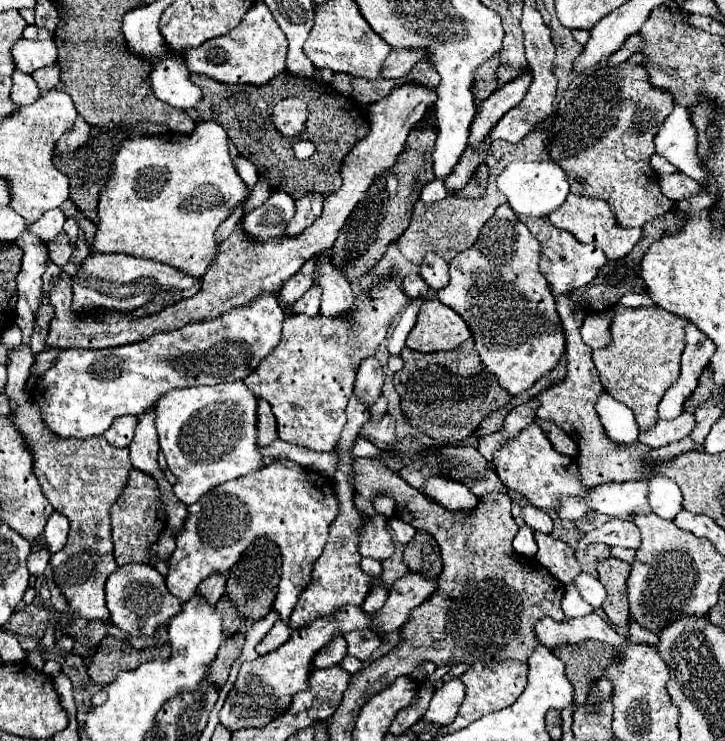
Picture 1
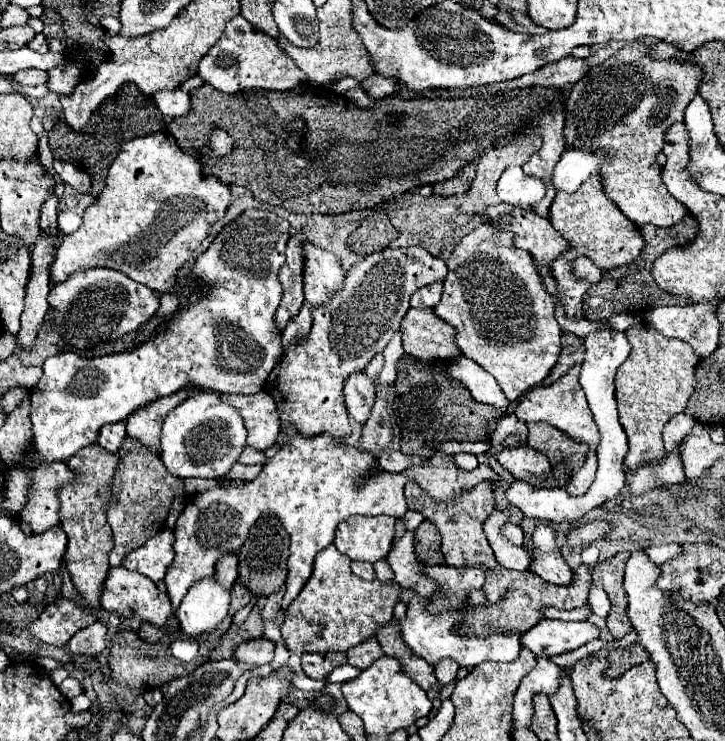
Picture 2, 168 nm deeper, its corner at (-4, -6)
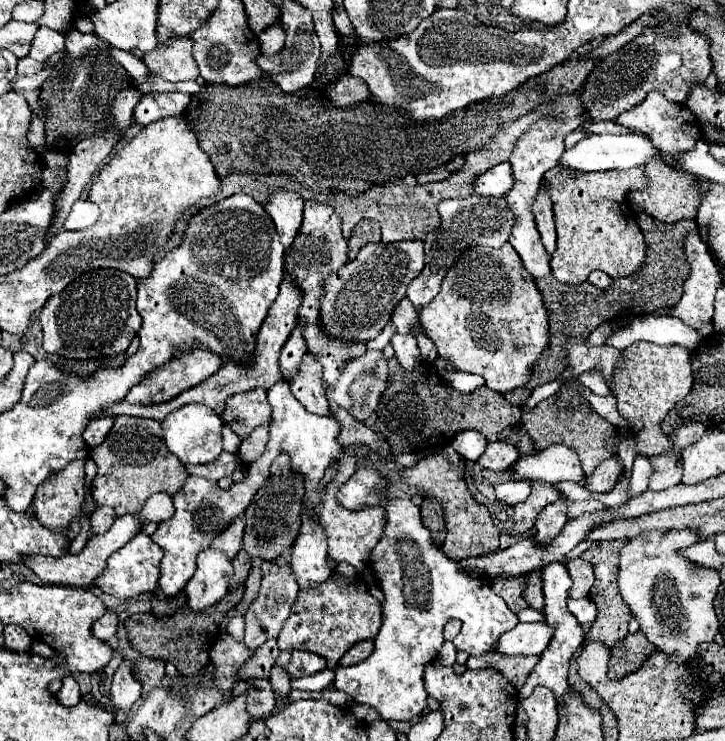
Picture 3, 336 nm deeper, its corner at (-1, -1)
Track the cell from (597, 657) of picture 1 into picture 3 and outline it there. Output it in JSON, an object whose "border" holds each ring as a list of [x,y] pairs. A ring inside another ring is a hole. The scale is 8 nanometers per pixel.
{"border":[[[641,631],[637,633],[627,633],[623,641],[619,641],[611,649],[611,659],[609,659],[609,677],[611,679],[621,679],[641,667],[645,659],[649,659],[657,649],[645,639]]]}

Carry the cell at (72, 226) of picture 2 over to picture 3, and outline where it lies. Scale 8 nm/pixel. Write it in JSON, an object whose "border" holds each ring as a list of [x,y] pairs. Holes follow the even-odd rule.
{"border":[[[79,199],[73,205],[67,221],[63,223],[63,229],[85,229],[97,221],[97,215],[99,215],[99,211],[93,207],[93,203]]]}

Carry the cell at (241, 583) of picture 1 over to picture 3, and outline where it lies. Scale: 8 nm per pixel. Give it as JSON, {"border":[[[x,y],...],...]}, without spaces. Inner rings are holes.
{"border":[[[279,455],[271,465],[271,481],[255,495],[253,503],[245,511],[245,535],[243,551],[249,557],[261,557],[263,561],[277,561],[295,541],[299,531],[299,513],[303,499],[301,475],[289,469],[289,455]]]}

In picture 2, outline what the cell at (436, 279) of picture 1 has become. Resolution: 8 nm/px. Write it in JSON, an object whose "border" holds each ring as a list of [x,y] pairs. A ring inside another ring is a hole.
{"border":[[[420,246],[410,248],[384,248],[376,254],[366,256],[362,262],[354,264],[344,274],[344,286],[340,292],[332,296],[328,304],[322,304],[318,308],[312,308],[312,330],[306,340],[294,342],[288,354],[282,356],[280,364],[272,370],[264,390],[274,398],[282,424],[290,422],[296,424],[298,432],[304,436],[316,436],[316,434],[332,434],[336,440],[344,440],[350,434],[350,422],[348,412],[344,404],[342,394],[342,382],[352,374],[366,368],[366,364],[374,358],[374,354],[382,352],[382,348],[390,342],[390,338],[400,330],[400,322],[404,314],[410,308],[410,296],[426,284],[432,284],[436,280],[446,278],[446,262],[440,258],[434,258],[430,252],[426,252]]]}

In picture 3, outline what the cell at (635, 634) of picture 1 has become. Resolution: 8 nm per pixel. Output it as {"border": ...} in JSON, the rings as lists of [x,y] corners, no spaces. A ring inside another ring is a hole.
{"border":[[[486,653],[481,657],[469,657],[467,659],[467,669],[485,669],[493,667],[503,673],[503,677],[517,689],[523,687],[527,675],[533,671],[537,665],[539,657],[535,655],[507,655],[501,653]]]}

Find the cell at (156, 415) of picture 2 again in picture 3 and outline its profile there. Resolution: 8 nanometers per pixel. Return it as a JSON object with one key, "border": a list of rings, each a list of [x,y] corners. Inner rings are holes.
{"border":[[[197,347],[191,353],[179,355],[177,359],[171,359],[169,363],[165,363],[163,367],[159,367],[159,371],[155,371],[153,375],[149,375],[151,379],[143,379],[137,387],[133,387],[125,401],[131,405],[159,405],[159,403],[167,403],[171,399],[175,399],[179,393],[183,393],[185,389],[191,389],[195,385],[199,385],[201,381],[205,381],[207,377],[211,377],[219,367],[223,365],[223,359],[217,359],[217,355],[205,351],[205,347]]]}

